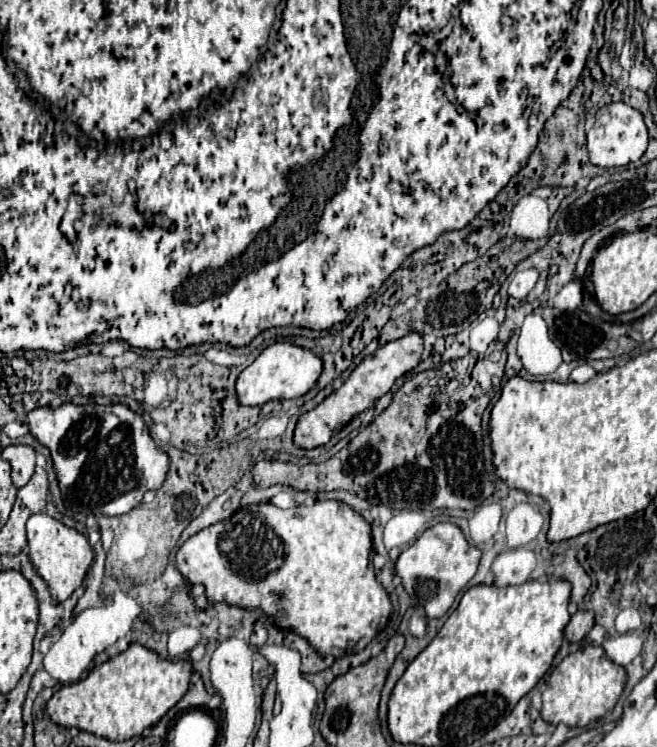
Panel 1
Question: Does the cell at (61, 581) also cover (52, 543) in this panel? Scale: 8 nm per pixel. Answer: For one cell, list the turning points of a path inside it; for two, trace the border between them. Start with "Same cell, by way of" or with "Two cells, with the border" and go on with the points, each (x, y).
Same cell, by way of (55, 562)

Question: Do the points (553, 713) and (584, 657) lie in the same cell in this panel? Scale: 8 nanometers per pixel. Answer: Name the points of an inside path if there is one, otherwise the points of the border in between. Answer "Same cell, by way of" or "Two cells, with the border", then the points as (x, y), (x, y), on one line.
Same cell, by way of (574, 685)

